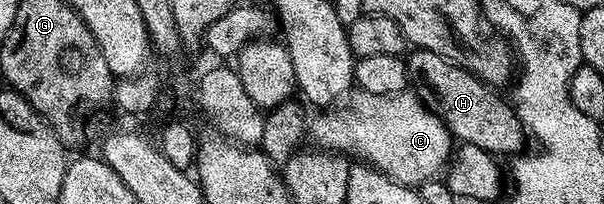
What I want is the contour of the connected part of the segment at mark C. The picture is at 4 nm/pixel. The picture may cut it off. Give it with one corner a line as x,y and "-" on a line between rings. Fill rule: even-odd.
350,90
344,101
311,119
307,135
318,148
344,153
406,185
420,185
440,176
455,150
455,140
444,121
408,90
397,95

